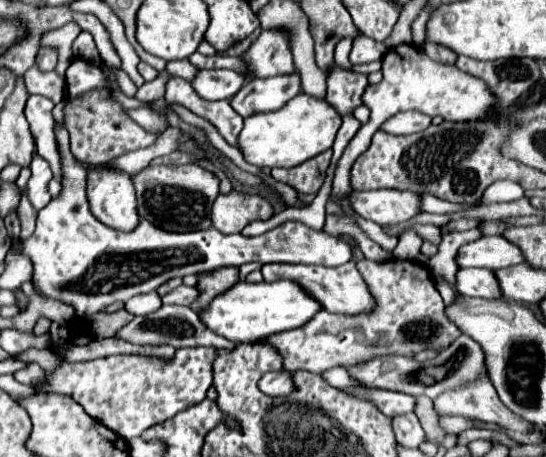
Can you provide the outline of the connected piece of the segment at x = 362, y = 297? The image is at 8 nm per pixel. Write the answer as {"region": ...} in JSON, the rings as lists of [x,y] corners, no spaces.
{"region":[[[341,235],[341,238],[352,245],[354,256],[344,266],[338,268],[326,268],[326,266],[308,266],[308,264],[264,264],[262,274],[266,282],[276,282],[276,280],[294,280],[298,286],[306,288],[314,300],[322,304],[324,310],[336,312],[336,314],[360,314],[368,312],[374,306],[374,298],[370,296],[360,272],[356,270],[356,263],[364,259],[356,241],[347,235]]]}

